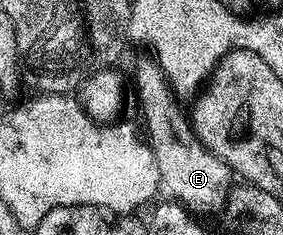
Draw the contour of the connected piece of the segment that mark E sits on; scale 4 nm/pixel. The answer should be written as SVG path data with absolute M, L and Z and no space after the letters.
M153 58L147 59L144 63L146 70L138 79L138 99L142 102L142 115L146 118L145 134L150 148L154 150L154 164L158 167L161 198L182 204L198 217L221 216L232 190L231 169L219 155L208 151L194 134L191 124L182 120L182 113L178 109L179 100L168 86L168 76Z

